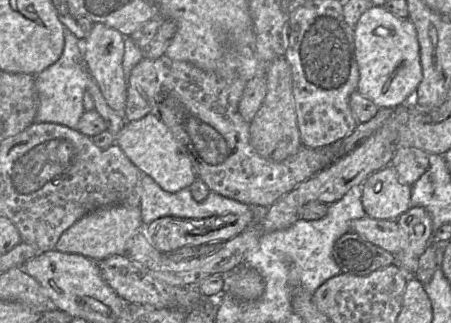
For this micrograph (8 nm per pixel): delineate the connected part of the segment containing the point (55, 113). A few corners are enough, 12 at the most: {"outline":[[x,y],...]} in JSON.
{"outline":[[66,27],[59,60],[34,76],[34,122],[77,130],[90,73]]}

